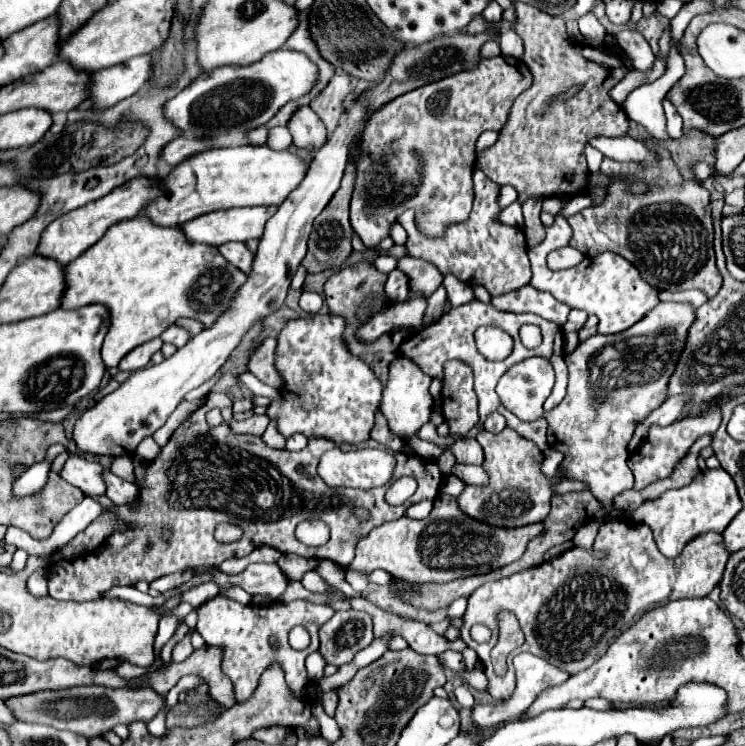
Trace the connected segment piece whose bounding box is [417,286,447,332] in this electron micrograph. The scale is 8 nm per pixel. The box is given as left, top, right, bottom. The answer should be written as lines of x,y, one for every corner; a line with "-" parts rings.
439,286
439,288
427,298
427,310
425,310
425,316
423,316
423,324
421,324
421,328
417,328
417,332
423,332
425,328
429,328
431,324
435,324
435,322
441,320
445,300
447,300
445,288

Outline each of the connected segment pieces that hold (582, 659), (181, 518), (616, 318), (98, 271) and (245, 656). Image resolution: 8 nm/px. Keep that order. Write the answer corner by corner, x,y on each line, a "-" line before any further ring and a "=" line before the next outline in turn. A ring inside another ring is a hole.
629,520
605,522
597,534
593,546
597,552
605,552
603,558
571,548
551,562
543,562
535,568
527,568
509,578
483,584
469,596
463,624
463,642
479,654
489,680
487,692
497,702
511,698
515,690
513,664
505,676
493,674
489,654
498,639
495,614
499,610
515,612
521,630
525,634
525,644
517,652
531,652
543,656
553,666
565,670
567,674
577,674
605,656
607,648
621,636
627,626
633,626
645,612
665,606
671,596
679,598
703,598
721,580
729,554
725,552
721,534
707,532
695,536
675,558
665,558
653,540
653,530
647,524
635,524
-
473,624
485,624
492,630
489,642
479,644
471,638
469,630
=
211,392
205,396
205,404
199,406
197,410
193,410
189,414
189,418
173,432
173,436
169,438
169,442
161,448
159,456
155,460
151,460
145,466
145,478
143,478
143,486
139,490
139,502
137,506
113,506
107,512
115,514
119,520
123,520
125,530
123,532
115,532
113,536
109,536
97,552
87,554
85,558
75,558
75,560
59,560
55,562
49,572
47,572
47,582
49,582
49,595
51,598
60,601
91,601
104,597
105,592
110,590
117,584
129,584
135,586
137,582
145,580
145,582
153,582
161,576
173,574
173,572
185,572
185,570
193,570
199,566
219,566
223,560
227,558
235,558
235,556
247,556
249,552
253,552
259,546
271,546
283,554
299,554
299,556
327,556
327,558
317,558
317,560
331,560
337,562
339,566
349,564
355,558
355,546
357,540
361,540
361,536
369,534
373,528
389,522
389,520
397,520
405,514
405,510
421,500
433,500
439,494
441,488
441,472
435,466
435,474
433,474
433,464
421,460
419,456
413,454
405,454
405,452
395,452
395,474
393,480
399,476
413,476
417,478
417,492
403,502
401,506
389,506
383,500
385,490
389,488
389,484
381,486
381,488
373,488
373,490
339,490
339,488
329,488
315,472
319,458
323,456
323,452
335,448
335,444
329,444
329,440
309,440
307,448
303,448
301,452
287,452
287,450
273,450
269,448
261,438
253,438
253,436
243,436
237,434
229,428
229,420
231,420
231,400
225,394
219,392
-
211,408
219,408
223,422
215,428
211,428
207,424
207,412
-
353,506
365,506
371,512
371,518
367,524
361,524
357,518
353,518
353,514
349,512
-
307,518
317,518
323,520
327,524
331,524
331,538
325,546
319,548
309,548
301,542
297,542
293,530
299,522
307,520
-
219,522
233,522
239,524
245,532
245,536
239,542
233,544
221,544
215,542
213,538
213,530
-
161,526
171,526
173,530
173,538
169,542
161,540
=
561,214
555,216
555,224
559,228
555,226
547,228
545,240
529,248
529,260
531,260
531,270
533,270
531,286
535,286
537,290
547,290
557,300
565,302
569,308
581,308
589,314
595,314
599,318
601,334
617,334
617,332
627,330
629,326
639,322
655,304
659,304
659,290
655,290
651,284
645,284
637,268
619,254
603,252
595,258
583,258
581,264
573,268
551,272
547,268
547,254
553,248
567,246
573,234
569,222
561,218
=
135,216
135,220
111,226
97,244
65,266
61,308
103,304
109,310
109,330
101,356
111,368
119,366
121,358
139,344
161,336
179,316
199,318
205,326
213,324
243,282
245,274
223,260
217,248
189,244
177,228
161,228
145,216
-
199,298
217,298
217,304
205,306
=
219,594
219,596
207,600
203,606
199,606
197,614
199,614
197,632
203,636
205,644
217,646
223,650
221,670
233,682
233,692
235,692
237,704
241,704
253,696
253,692
259,686
261,674
275,662
283,668
287,686
293,692
293,696
299,700
309,700
311,680
305,670
305,658
319,648
319,640
315,640
315,636
317,636
319,628
325,624
325,620
329,620
333,616
333,610
329,606
317,606
317,604
311,604
305,600
295,600
289,604
271,602
271,604
261,604
261,606
255,606
255,604
243,606
235,600
-
295,624
303,624
311,634
311,644
301,652
293,650
287,642
287,626
295,626
-
269,638
277,640
277,644
273,648
269,648

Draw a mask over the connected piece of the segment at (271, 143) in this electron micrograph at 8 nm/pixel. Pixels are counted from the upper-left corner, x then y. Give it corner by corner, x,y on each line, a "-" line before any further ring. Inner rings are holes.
275,126
269,128
269,138
267,138
267,146
273,150
283,150
291,144
291,134
287,130
287,126

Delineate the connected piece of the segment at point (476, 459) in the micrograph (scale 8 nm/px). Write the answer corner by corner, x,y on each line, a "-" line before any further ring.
460,437
447,448
457,456
459,464
483,464
483,448
475,438

